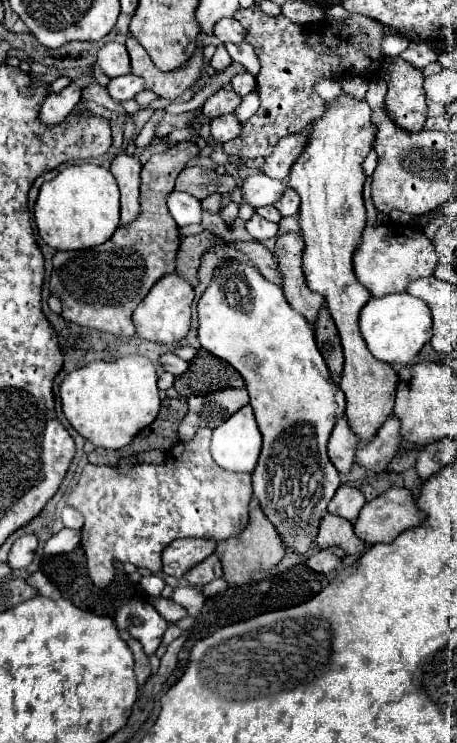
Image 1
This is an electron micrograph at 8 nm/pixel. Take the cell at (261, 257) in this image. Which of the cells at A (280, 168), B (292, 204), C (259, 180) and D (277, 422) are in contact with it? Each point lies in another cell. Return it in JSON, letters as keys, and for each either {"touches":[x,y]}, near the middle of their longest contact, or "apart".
{"A":"apart","B":"apart","C":"apart","D":{"touches":[262,273]}}

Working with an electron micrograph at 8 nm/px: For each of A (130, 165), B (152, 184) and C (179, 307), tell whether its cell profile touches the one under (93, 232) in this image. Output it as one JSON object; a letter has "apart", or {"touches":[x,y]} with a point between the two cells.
{"A":{"touches":[119,194]},"B":{"touches":[91,246]},"C":"apart"}

